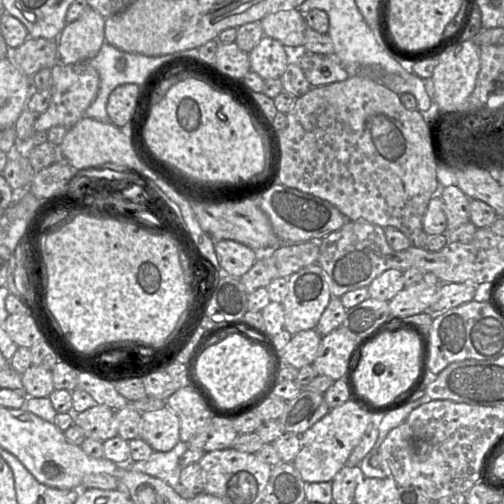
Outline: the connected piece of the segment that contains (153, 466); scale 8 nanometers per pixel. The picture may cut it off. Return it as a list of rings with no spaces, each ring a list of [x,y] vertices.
[[[179,441],[167,452],[153,451],[146,460],[129,461],[126,463],[132,470],[139,471],[161,479],[184,499],[193,499],[196,494],[180,483],[181,466],[179,457],[187,450],[188,444]]]

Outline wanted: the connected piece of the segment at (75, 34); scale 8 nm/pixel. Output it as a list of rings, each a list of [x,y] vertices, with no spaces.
[[[90,6],[78,19],[67,23],[58,36],[59,62],[90,61],[105,42],[104,26],[105,18]]]

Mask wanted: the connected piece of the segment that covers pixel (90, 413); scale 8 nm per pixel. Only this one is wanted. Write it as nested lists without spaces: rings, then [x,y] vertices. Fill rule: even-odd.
[[[96,404],[74,414],[74,423],[83,430],[86,437],[101,442],[118,435],[116,412],[104,404]]]

